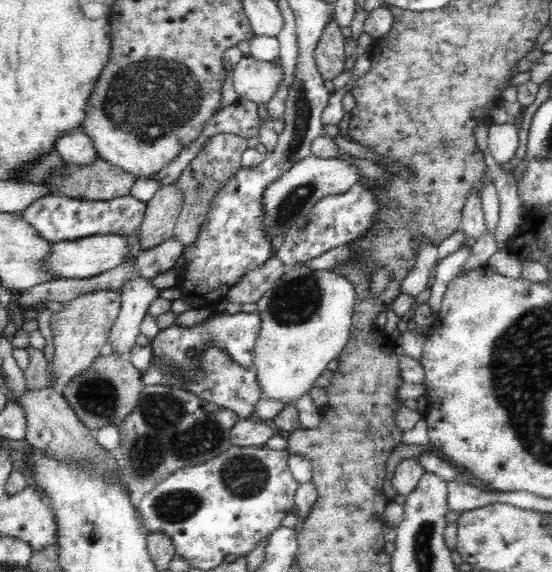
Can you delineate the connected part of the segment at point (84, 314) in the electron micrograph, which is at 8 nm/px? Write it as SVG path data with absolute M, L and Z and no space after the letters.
M100 289L94 293L80 294L74 301L66 301L60 312L51 315L50 328L54 336L56 354L49 368L50 389L62 392L70 385L70 381L90 369L96 357L106 353L110 330L120 315L121 303L120 292Z

